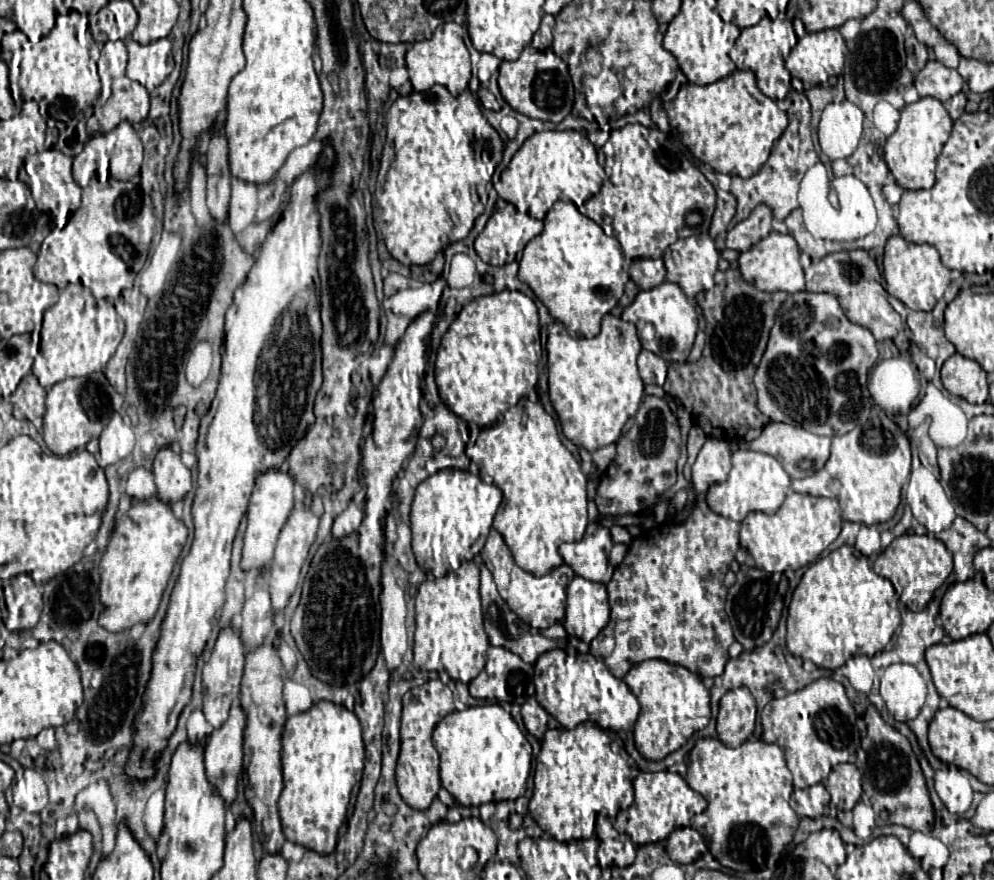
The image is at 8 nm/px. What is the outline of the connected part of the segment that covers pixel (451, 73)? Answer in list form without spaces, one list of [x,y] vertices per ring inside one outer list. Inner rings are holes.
[[[449,22],[449,24],[441,24],[433,32],[431,40],[413,42],[409,46],[407,70],[409,70],[413,90],[423,92],[423,90],[431,88],[433,84],[441,84],[441,86],[447,86],[453,96],[457,96],[467,88],[469,78],[471,78],[471,60],[469,60],[469,50],[463,40],[464,34],[465,28],[462,25]]]

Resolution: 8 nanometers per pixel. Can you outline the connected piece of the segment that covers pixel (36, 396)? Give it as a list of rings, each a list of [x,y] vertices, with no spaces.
[[[33,374],[25,376],[19,382],[19,388],[11,394],[15,416],[27,418],[27,420],[41,418],[45,414],[45,394],[47,394],[45,388],[37,382]]]

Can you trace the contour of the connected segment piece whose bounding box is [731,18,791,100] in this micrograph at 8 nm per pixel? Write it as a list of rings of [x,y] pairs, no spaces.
[[[763,18],[759,24],[741,30],[741,36],[737,38],[737,42],[731,50],[731,60],[735,62],[735,66],[739,70],[755,72],[757,86],[765,96],[769,96],[773,100],[781,100],[791,90],[791,74],[783,66],[783,56],[771,38],[771,18]]]

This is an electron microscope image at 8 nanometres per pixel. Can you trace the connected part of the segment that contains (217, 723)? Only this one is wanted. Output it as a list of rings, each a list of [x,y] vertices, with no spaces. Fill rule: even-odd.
[[[231,628],[221,630],[215,650],[203,668],[203,714],[213,728],[221,728],[225,724],[231,704],[239,696],[243,666],[245,666],[245,646],[243,646],[239,634],[235,634]]]

